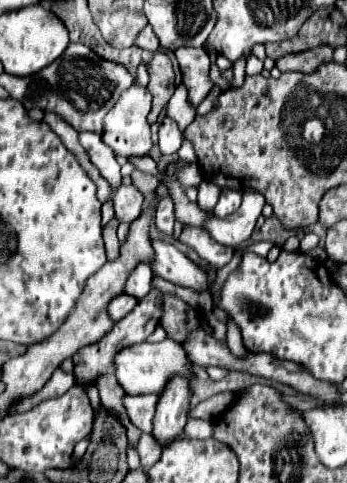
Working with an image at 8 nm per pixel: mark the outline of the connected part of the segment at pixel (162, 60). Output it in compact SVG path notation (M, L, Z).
M155 52L151 62L147 64L149 70L149 86L147 90L153 94L153 108L149 112L149 122L157 122L163 106L169 102L169 98L173 96L175 90L175 72L173 72L173 64L169 60L169 56L165 52Z

